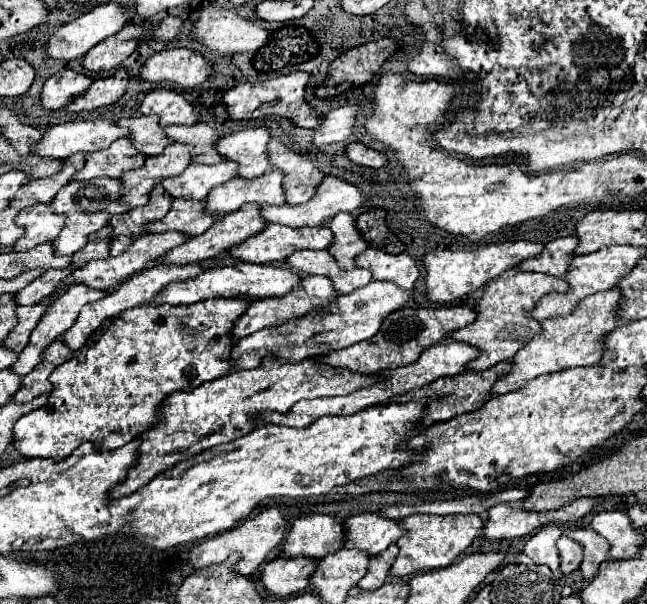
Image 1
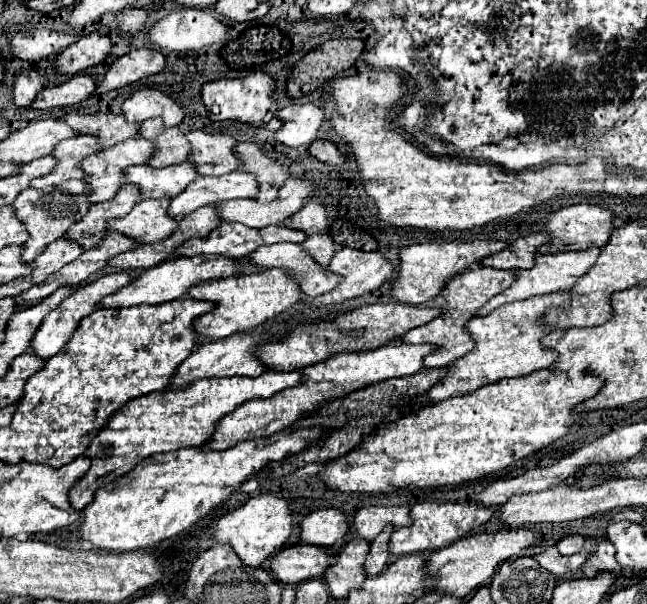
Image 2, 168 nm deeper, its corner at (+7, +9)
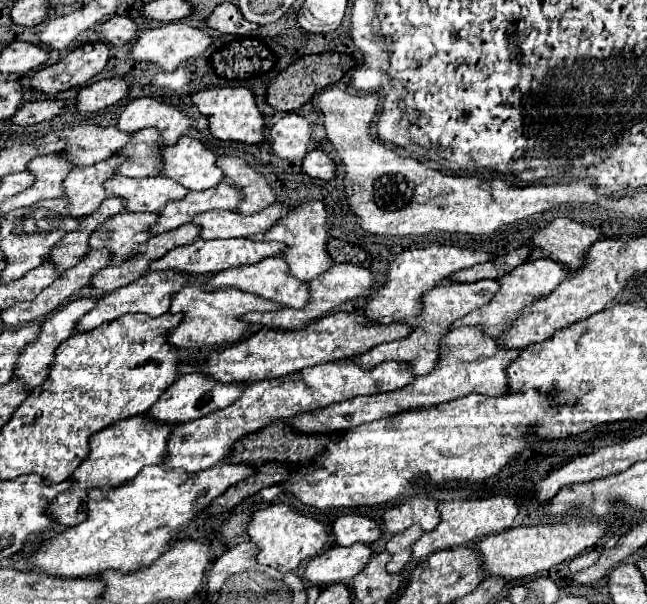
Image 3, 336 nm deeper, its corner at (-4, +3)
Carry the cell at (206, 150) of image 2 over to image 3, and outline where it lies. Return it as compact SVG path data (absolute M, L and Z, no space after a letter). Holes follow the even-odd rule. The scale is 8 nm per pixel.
M180 137L176 145L164 151L164 177L170 177L192 191L216 187L224 173L216 165L218 155L194 137Z

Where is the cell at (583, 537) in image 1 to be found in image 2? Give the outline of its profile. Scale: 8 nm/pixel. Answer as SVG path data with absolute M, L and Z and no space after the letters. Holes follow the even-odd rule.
M595 539L595 541L597 541L597 551L587 557L583 565L583 573L587 577L597 577L597 573L601 571L621 575L621 567L617 565L617 559L615 559L615 547L607 539Z

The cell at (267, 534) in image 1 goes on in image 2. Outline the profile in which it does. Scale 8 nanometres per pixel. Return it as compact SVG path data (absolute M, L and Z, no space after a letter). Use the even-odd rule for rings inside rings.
M267 493L267 495L257 495L257 497L249 499L245 505L237 507L235 511L221 517L213 539L231 543L233 551L239 555L239 559L245 565L259 567L269 557L273 557L275 553L279 553L285 547L291 533L293 533L293 513L291 513L287 501L277 495Z

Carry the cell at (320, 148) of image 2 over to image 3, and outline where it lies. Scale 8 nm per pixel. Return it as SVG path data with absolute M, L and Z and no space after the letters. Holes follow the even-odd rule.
M314 149L310 151L306 157L304 157L304 163L302 163L302 171L310 177L316 177L316 179L324 179L324 181L330 181L336 177L336 163L334 159L324 151L324 149Z

